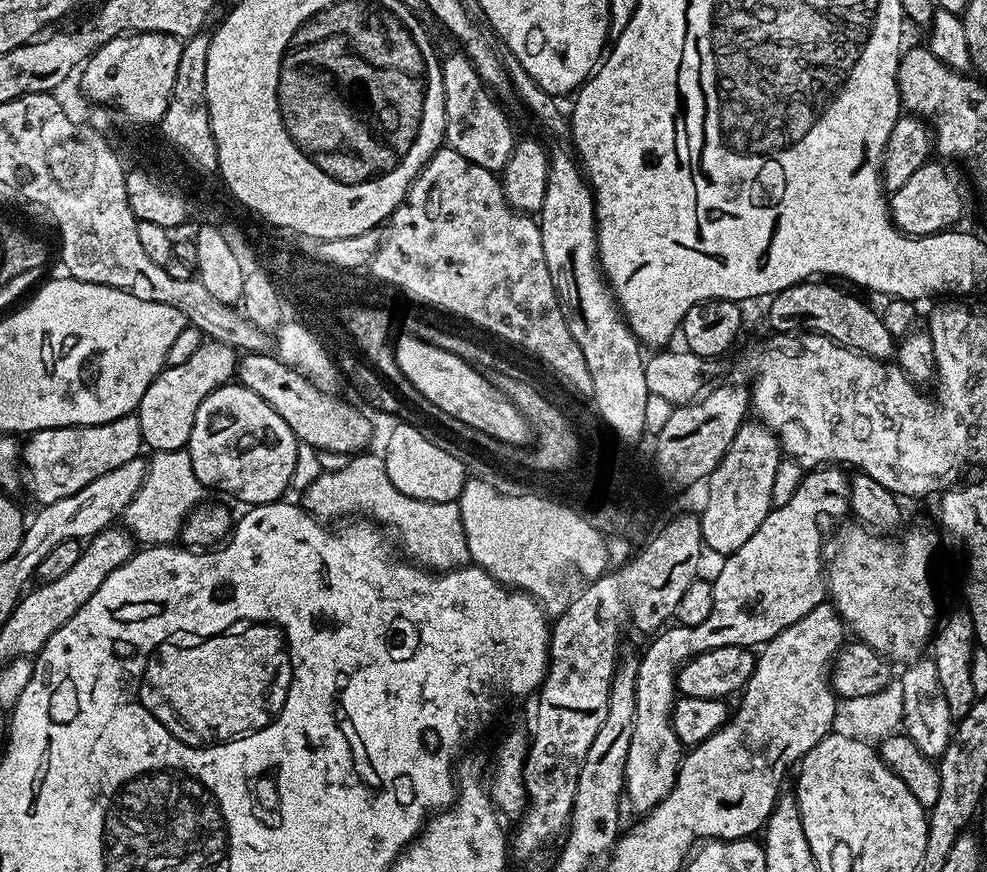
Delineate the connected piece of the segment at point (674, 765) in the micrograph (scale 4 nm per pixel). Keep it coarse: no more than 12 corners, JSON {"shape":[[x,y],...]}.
{"shape":[[836,466],[805,471],[723,557],[714,606],[639,653],[626,804],[676,781],[676,674],[755,649],[826,600],[823,516],[848,516]]}

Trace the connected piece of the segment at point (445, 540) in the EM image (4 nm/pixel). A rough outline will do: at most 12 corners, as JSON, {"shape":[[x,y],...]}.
{"shape":[[353,455],[302,493],[317,518],[393,528],[409,561],[469,563],[457,501],[402,494],[383,455]]}

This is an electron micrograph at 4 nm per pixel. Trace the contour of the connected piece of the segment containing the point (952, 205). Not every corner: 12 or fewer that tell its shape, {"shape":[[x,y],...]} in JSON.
{"shape":[[923,164],[891,193],[907,236],[935,236],[964,212],[961,169]]}

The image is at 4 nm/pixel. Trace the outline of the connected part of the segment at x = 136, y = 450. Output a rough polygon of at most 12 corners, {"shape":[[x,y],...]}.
{"shape":[[135,414],[38,430],[22,476],[40,506],[141,455]]}

